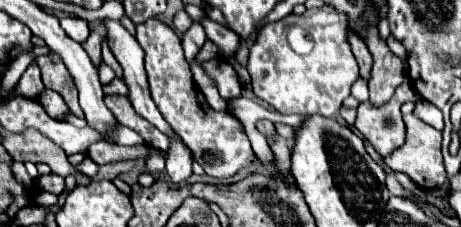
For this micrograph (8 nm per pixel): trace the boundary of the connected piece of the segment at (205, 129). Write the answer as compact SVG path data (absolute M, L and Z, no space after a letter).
M148 19L136 27L136 39L146 51L146 75L148 87L154 103L158 105L170 127L182 137L182 141L192 149L194 159L204 167L206 175L226 179L236 175L242 167L250 165L254 151L240 121L230 111L214 111L208 107L204 95L192 83L190 67L184 59L180 37L172 27L160 19Z

